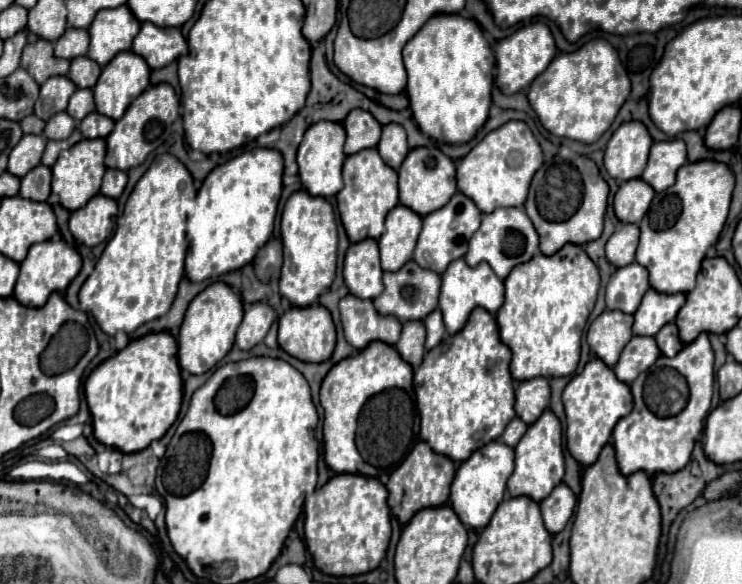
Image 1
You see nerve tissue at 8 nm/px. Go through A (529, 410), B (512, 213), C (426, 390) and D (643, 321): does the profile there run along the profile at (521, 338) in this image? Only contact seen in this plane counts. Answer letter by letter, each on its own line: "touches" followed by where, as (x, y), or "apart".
A: touches (534, 378)
B: touches (521, 264)
C: touches (506, 346)
D: apart

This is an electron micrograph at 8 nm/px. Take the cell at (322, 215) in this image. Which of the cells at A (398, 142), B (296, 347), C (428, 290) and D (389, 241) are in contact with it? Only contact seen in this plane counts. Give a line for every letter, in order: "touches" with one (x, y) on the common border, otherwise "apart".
A: apart
B: touches (304, 307)
C: apart
D: apart

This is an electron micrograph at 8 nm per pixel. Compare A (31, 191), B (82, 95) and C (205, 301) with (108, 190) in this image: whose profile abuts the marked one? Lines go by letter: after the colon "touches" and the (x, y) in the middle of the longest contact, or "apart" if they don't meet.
A: apart
B: apart
C: apart

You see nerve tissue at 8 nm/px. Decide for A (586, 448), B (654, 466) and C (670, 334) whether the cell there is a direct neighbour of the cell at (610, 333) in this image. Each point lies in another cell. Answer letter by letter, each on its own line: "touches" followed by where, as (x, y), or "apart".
A: touches (604, 362)
B: apart
C: apart

